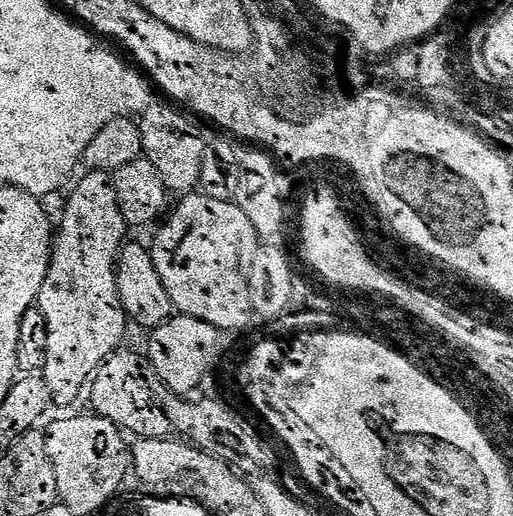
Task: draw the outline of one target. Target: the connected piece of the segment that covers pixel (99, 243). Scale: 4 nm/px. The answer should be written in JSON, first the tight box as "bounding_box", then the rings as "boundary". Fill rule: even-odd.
{"bounding_box":[36,170,128,403],"boundary":[[[87,170],[85,174],[73,184],[74,192],[66,203],[62,224],[57,224],[48,277],[36,304],[46,318],[44,378],[51,396],[62,403],[72,402],[81,391],[83,394],[95,365],[105,362],[123,346],[122,334],[128,326],[115,279],[118,254],[128,239],[128,224],[118,204],[111,172]],[[98,295],[106,302],[99,307]]]}

